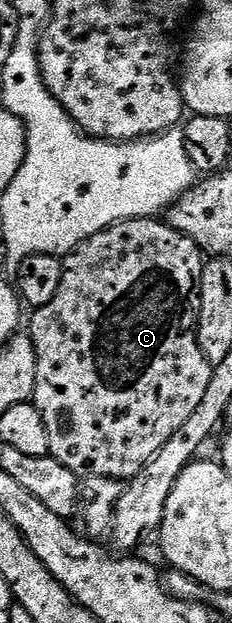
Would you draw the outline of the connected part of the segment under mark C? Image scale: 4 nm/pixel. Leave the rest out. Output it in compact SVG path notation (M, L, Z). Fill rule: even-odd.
M159 218L141 220L123 220L120 224L109 226L93 238L81 242L72 252L62 257L63 273L61 274L61 290L57 290L57 298L49 302L49 306L34 309L31 315L29 335L37 354L37 374L35 375L35 394L33 403L37 411L45 418L45 426L49 430L51 450L49 455L61 462L68 470L80 478L96 476L97 478L113 478L120 482L130 481L132 476L141 474L153 458L189 422L193 410L201 406L201 398L205 398L205 389L209 386L209 378L213 366L205 358L199 345L199 283L203 277L205 253L199 249L185 234L173 230L171 225Z

